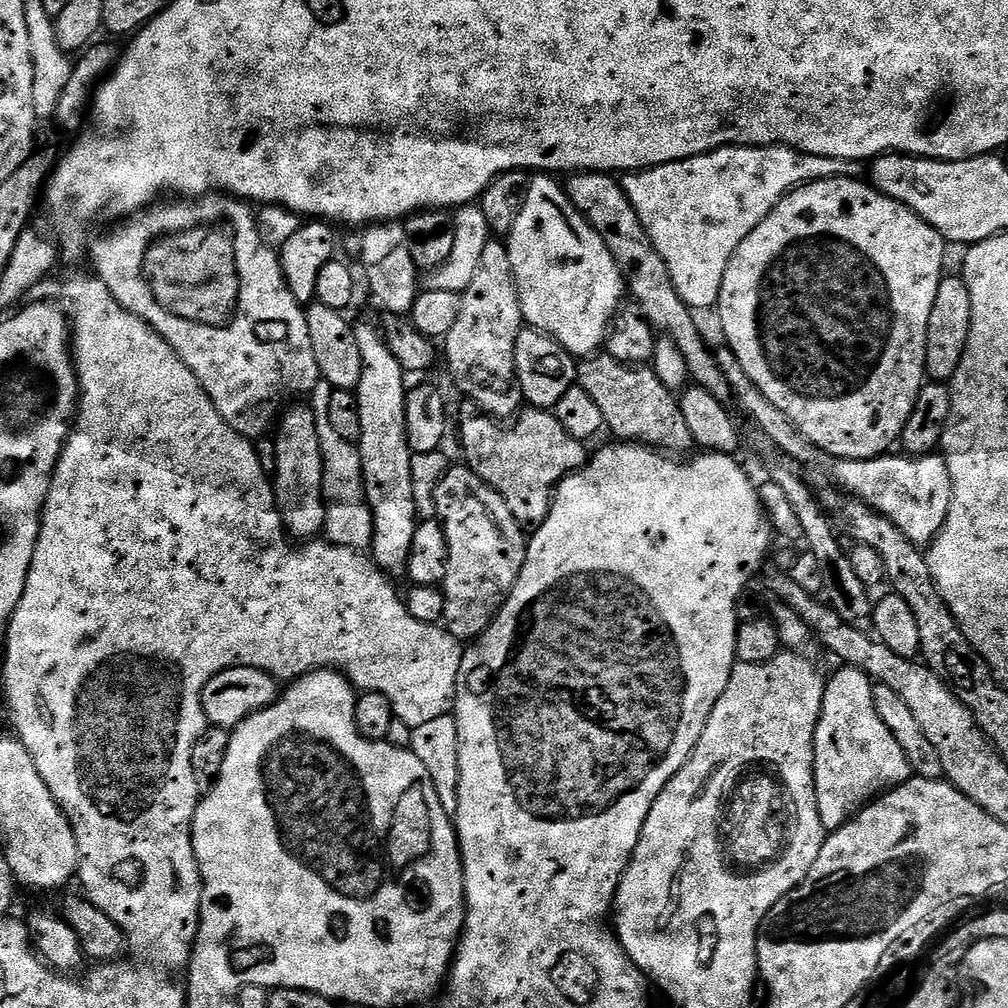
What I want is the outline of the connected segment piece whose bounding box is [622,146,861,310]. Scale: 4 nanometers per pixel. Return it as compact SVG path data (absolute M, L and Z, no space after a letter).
M733 146L731 148L719 148L701 156L691 156L678 162L663 164L657 168L645 168L643 172L629 172L623 177L622 183L624 185L624 193L630 198L634 210L646 230L646 234L650 234L650 242L654 242L654 250L658 250L658 254L662 254L662 262L666 262L666 270L670 270L670 278L674 282L674 290L678 290L682 302L686 302L686 306L693 310L699 310L699 308L715 309L720 303L722 278L726 274L726 266L730 262L734 250L738 250L742 238L746 238L746 234L750 234L750 230L754 230L754 226L758 226L758 222L762 222L762 218L766 218L766 214L770 214L770 210L774 210L774 206L778 206L778 202L787 192L791 192L794 188L799 188L801 184L811 184L814 180L828 180L831 176L850 176L856 178L861 175L860 168L861 165L855 160L839 160L838 158L815 156L814 154L798 152L795 148L783 146L774 148L742 148Z

